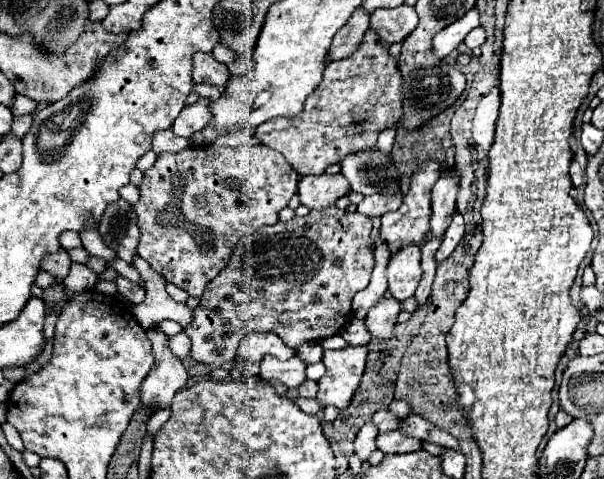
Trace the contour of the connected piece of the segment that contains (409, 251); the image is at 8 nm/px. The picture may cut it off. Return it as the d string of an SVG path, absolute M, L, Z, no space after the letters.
M408 243L400 247L396 253L390 253L386 277L388 277L388 291L394 295L394 299L404 301L412 297L422 277L420 247L414 243Z

